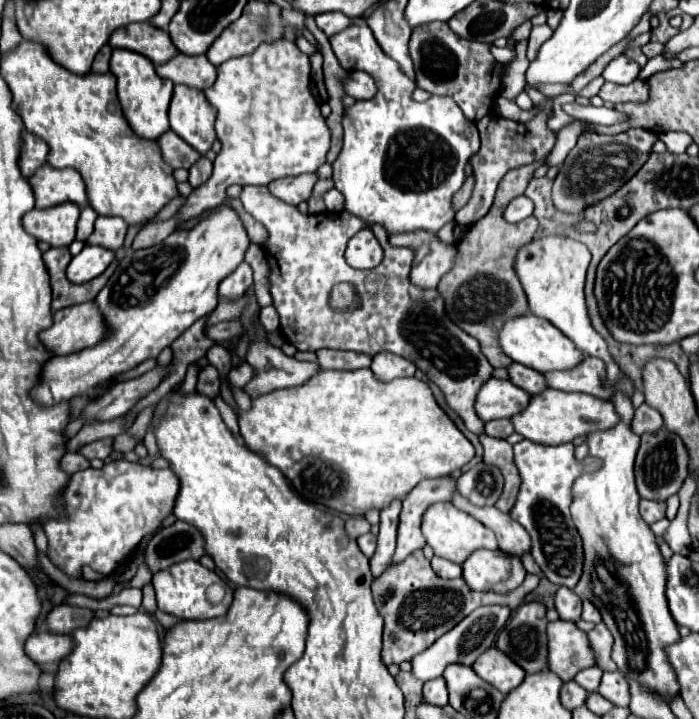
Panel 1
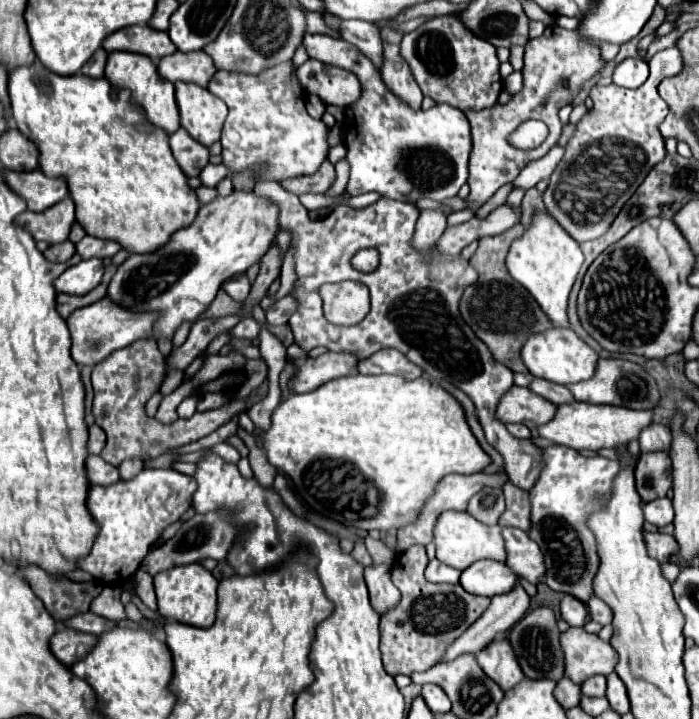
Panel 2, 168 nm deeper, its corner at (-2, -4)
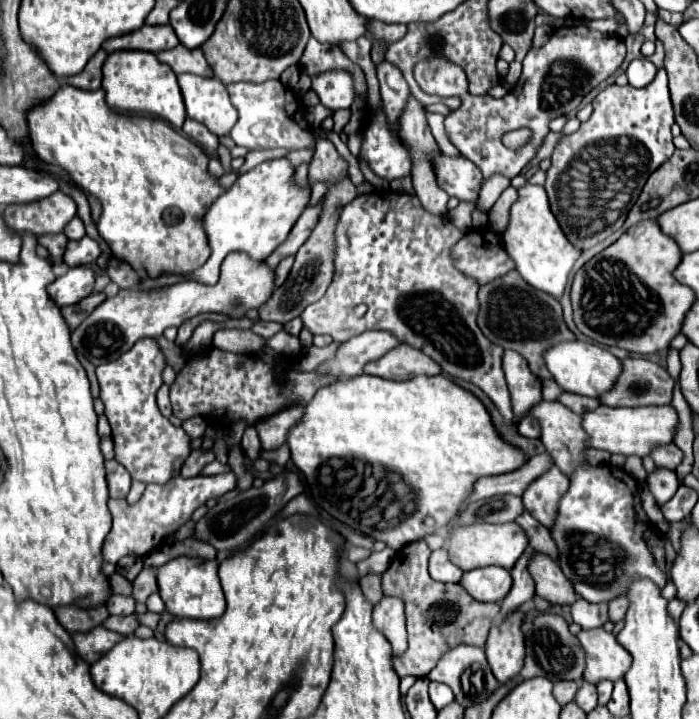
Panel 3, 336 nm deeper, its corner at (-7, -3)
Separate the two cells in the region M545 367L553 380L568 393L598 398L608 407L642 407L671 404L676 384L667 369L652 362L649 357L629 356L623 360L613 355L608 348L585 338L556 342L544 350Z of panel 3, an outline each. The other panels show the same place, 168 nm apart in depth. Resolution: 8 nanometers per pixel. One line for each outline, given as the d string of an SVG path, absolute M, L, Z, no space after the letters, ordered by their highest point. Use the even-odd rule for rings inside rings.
M585 338L556 342L556 345L551 345L544 350L542 359L548 372L551 373L551 379L555 380L563 392L567 391L593 398L599 398L600 393L607 392L614 385L622 368L621 360L608 348Z
M629 356L621 360L622 368L614 385L607 392L599 394L599 402L608 407L642 407L671 404L673 389L676 384L667 369L652 362L649 357Z

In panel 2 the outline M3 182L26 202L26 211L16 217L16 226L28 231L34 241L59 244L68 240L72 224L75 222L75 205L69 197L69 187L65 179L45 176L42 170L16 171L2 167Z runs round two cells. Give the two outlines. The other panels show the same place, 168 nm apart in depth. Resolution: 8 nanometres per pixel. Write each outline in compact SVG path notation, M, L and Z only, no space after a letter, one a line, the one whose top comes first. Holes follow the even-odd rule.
M2 167L3 182L17 194L31 212L43 212L69 197L65 179L45 176L42 170L16 171Z
M70 197L50 206L43 212L26 211L16 217L16 226L28 231L34 241L50 244L59 244L68 240L72 224L75 222L75 205Z

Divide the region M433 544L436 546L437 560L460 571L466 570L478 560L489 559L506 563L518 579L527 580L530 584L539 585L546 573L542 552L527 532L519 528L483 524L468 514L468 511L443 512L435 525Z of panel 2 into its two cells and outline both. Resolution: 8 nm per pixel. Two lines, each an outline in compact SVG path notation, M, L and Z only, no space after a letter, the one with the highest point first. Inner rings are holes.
M468 511L443 512L435 525L433 544L436 546L436 558L446 566L452 566L460 571L478 560L496 560L506 563L507 553L500 525L488 525L473 518Z
M501 527L507 553L506 565L518 579L539 585L546 573L545 560L538 544L519 528Z

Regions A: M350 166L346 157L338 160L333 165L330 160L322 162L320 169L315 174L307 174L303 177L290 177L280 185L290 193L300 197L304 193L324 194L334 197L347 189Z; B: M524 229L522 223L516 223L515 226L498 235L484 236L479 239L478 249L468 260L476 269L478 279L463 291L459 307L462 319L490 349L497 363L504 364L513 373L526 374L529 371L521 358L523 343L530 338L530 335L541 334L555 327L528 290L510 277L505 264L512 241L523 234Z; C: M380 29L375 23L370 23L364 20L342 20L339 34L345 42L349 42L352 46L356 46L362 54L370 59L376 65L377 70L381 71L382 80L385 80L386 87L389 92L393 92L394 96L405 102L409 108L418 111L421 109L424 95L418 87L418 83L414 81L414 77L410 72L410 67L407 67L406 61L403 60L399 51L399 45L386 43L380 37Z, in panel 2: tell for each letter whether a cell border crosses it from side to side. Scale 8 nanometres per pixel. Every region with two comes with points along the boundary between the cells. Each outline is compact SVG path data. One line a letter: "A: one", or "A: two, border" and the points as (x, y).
A: two, border (335, 165), (335, 179), (327, 193)
B: one
C: two, border (383, 41), (382, 56), (381, 70)

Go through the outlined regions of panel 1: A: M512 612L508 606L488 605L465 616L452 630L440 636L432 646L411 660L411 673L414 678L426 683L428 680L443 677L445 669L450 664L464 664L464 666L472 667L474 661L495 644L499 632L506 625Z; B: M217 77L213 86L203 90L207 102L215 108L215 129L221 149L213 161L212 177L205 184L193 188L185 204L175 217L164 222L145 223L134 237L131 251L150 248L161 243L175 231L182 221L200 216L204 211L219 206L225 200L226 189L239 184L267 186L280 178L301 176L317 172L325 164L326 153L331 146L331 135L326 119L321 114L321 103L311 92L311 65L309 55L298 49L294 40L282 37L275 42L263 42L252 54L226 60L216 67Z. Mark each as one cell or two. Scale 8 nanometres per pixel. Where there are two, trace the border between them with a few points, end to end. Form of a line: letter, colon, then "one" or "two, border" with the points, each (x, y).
A: one
B: one

